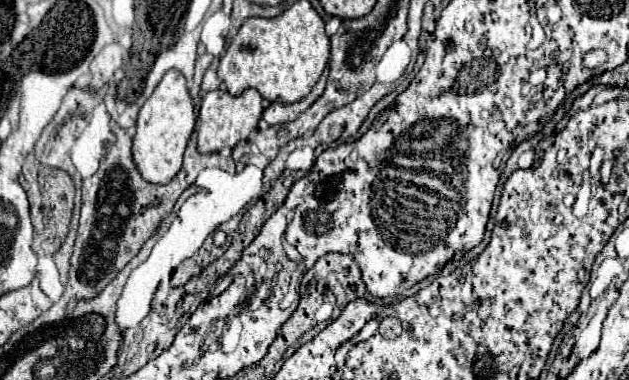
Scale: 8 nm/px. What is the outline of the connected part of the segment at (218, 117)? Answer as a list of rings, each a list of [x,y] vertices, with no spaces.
[[[225,89],[209,91],[199,109],[197,119],[197,149],[199,153],[219,153],[223,147],[235,147],[239,141],[245,141],[251,131],[257,129],[257,123],[263,115],[263,97],[257,89],[245,89],[241,95],[231,95]]]

